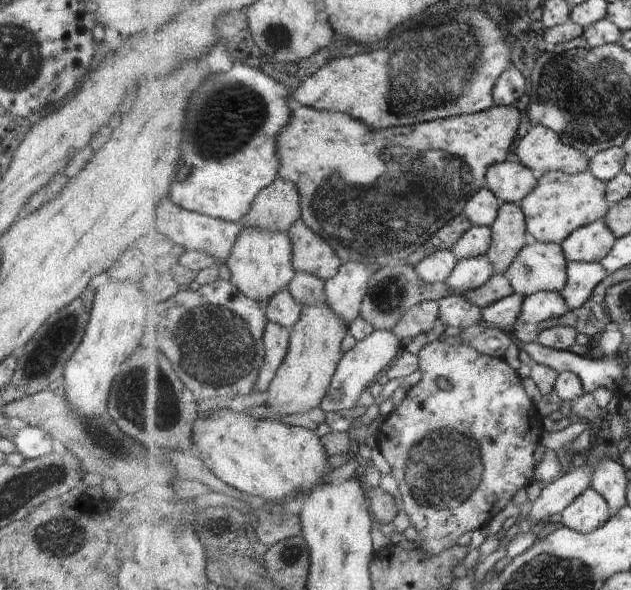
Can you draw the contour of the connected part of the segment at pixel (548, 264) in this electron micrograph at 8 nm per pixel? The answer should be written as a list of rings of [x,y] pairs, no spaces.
[[[538,241],[523,249],[506,275],[525,298],[540,292],[563,292],[569,282],[569,262],[563,244]]]

